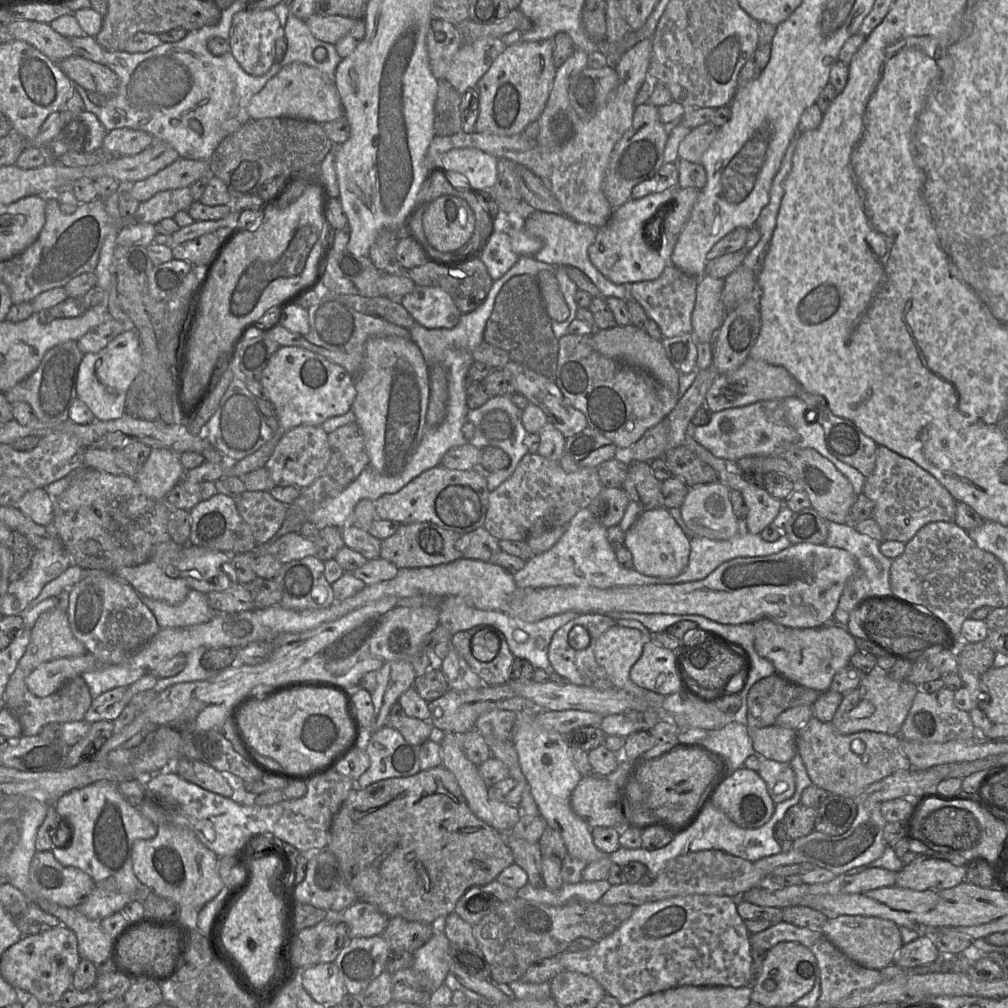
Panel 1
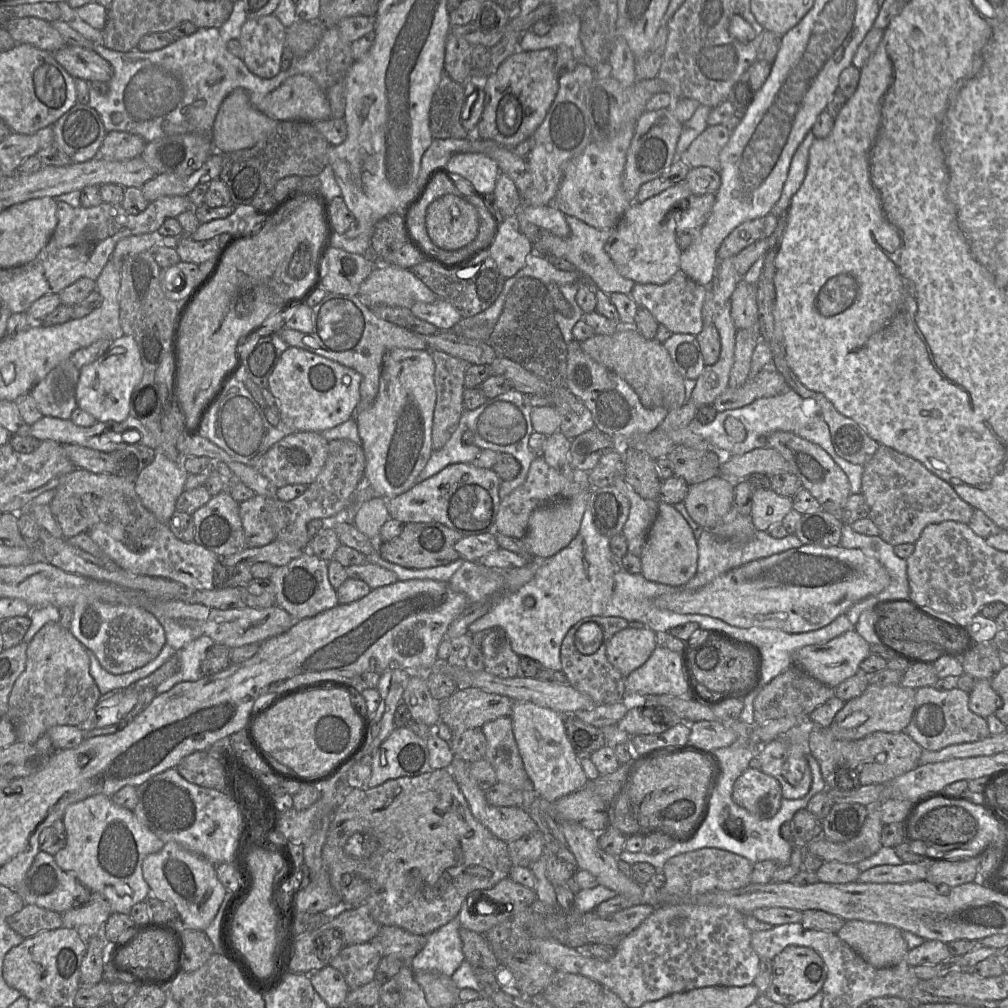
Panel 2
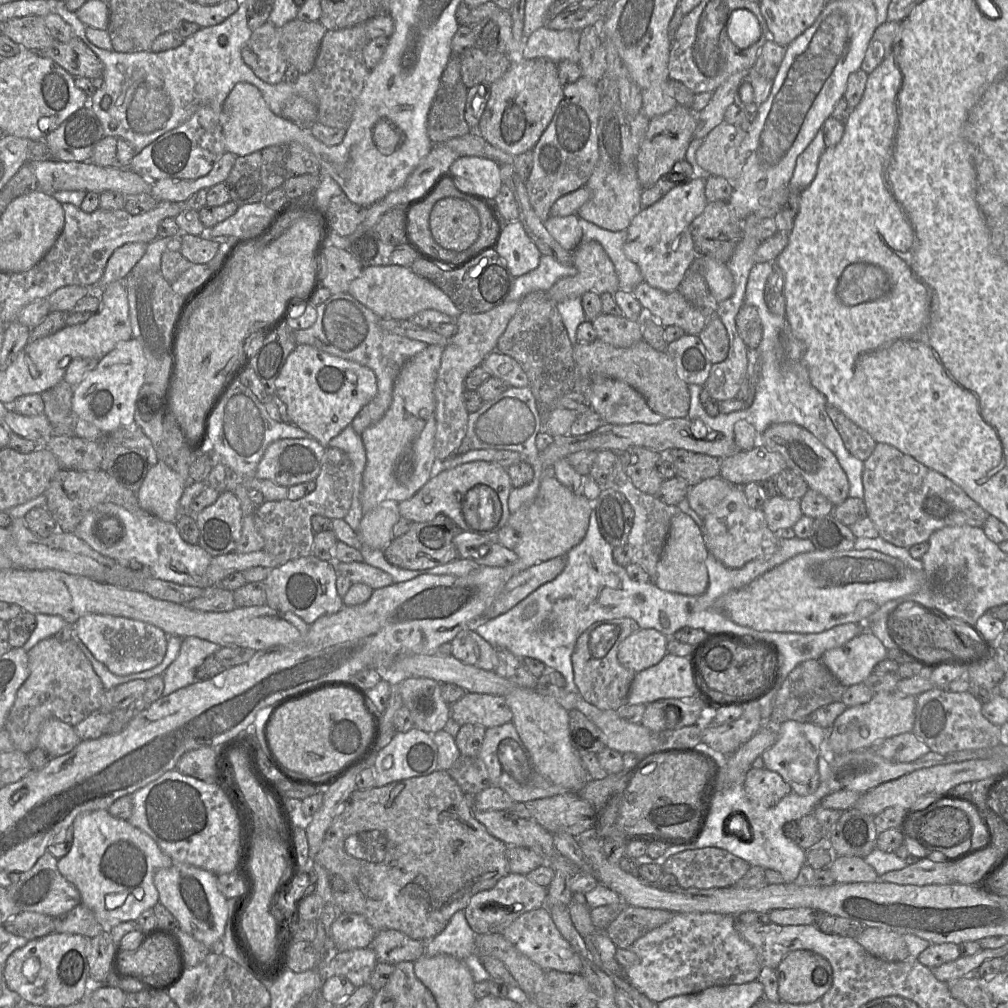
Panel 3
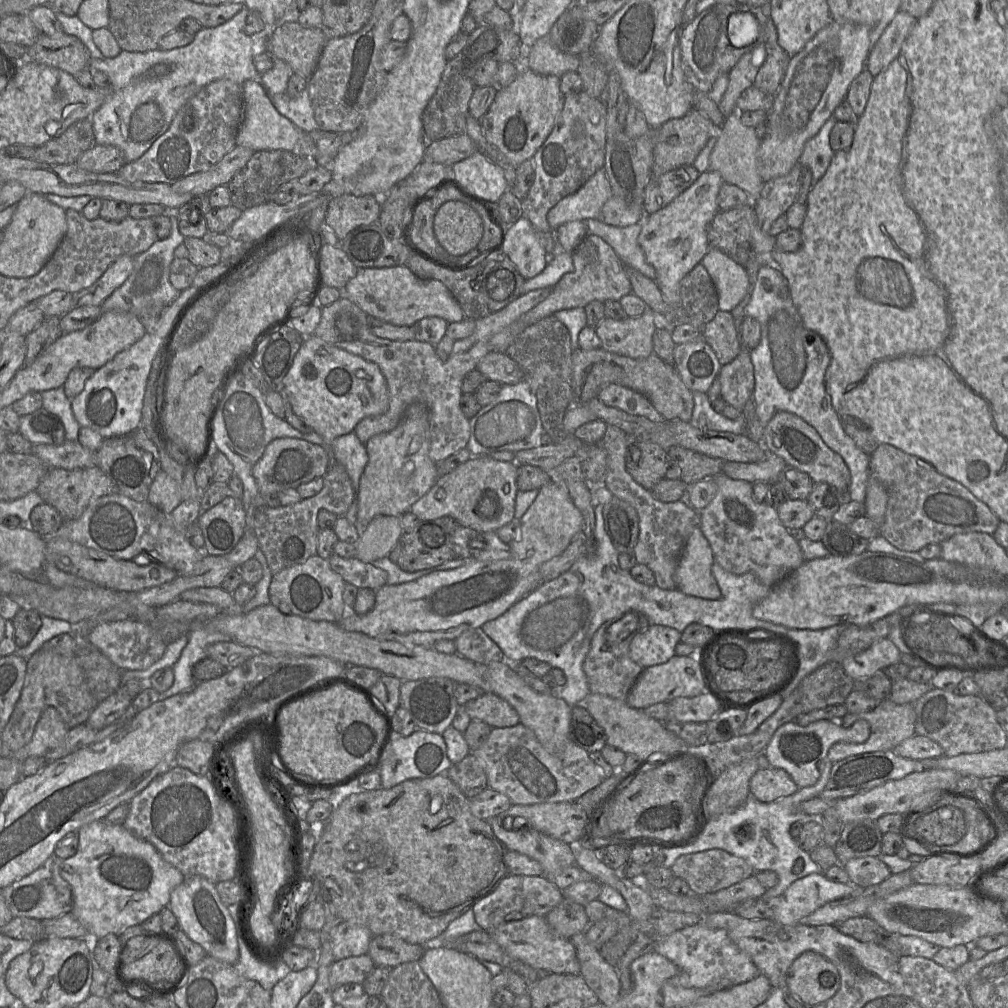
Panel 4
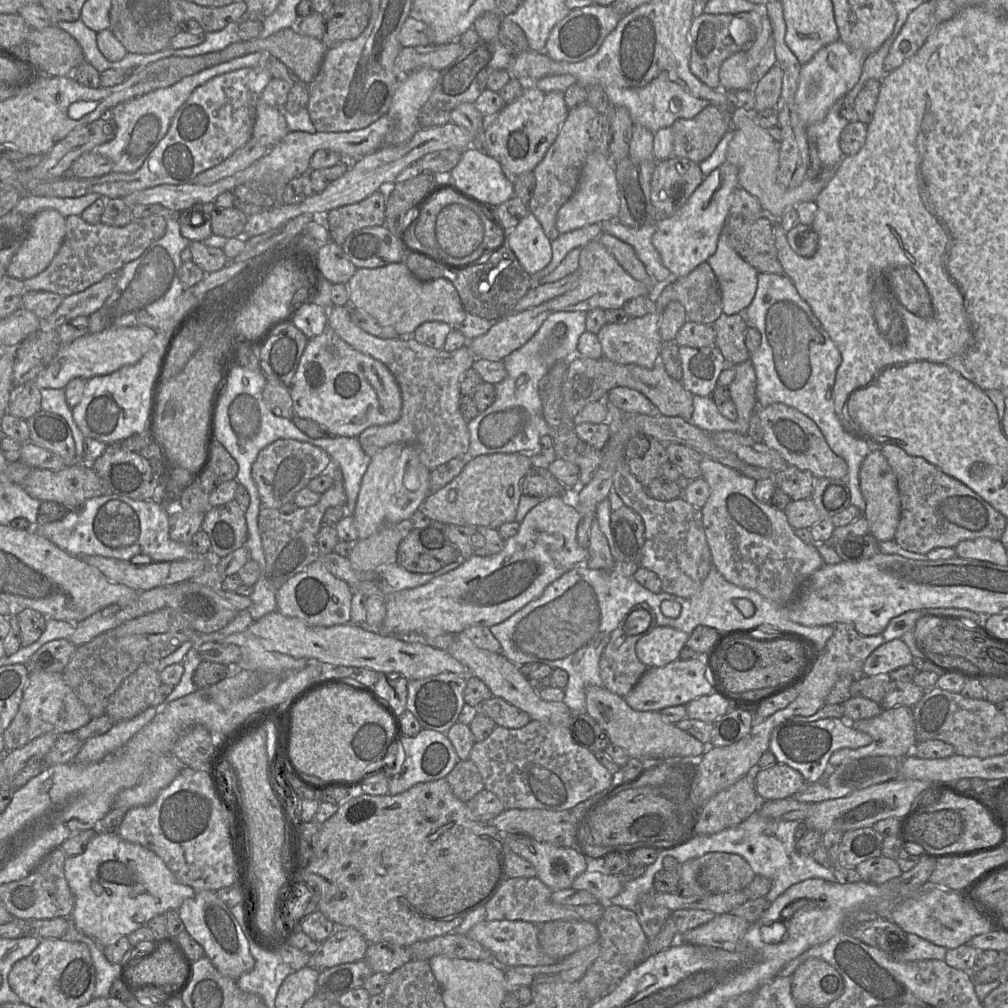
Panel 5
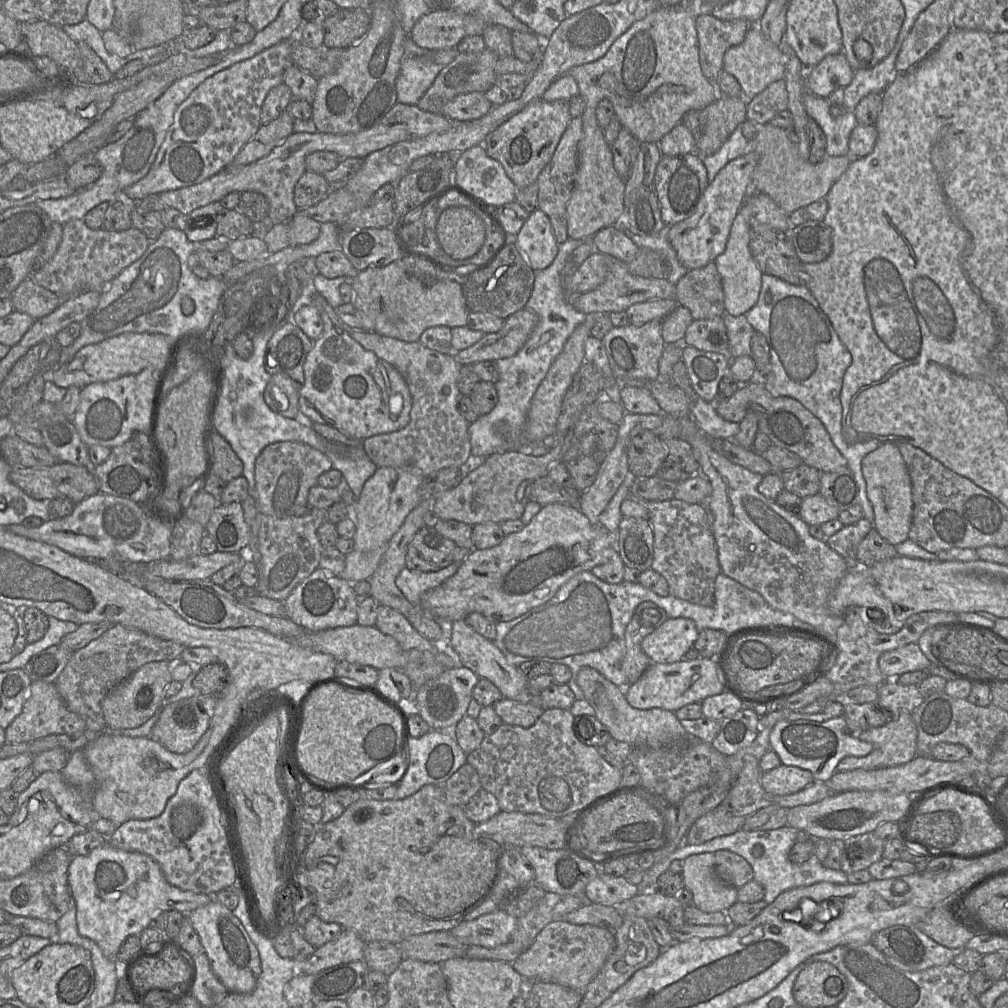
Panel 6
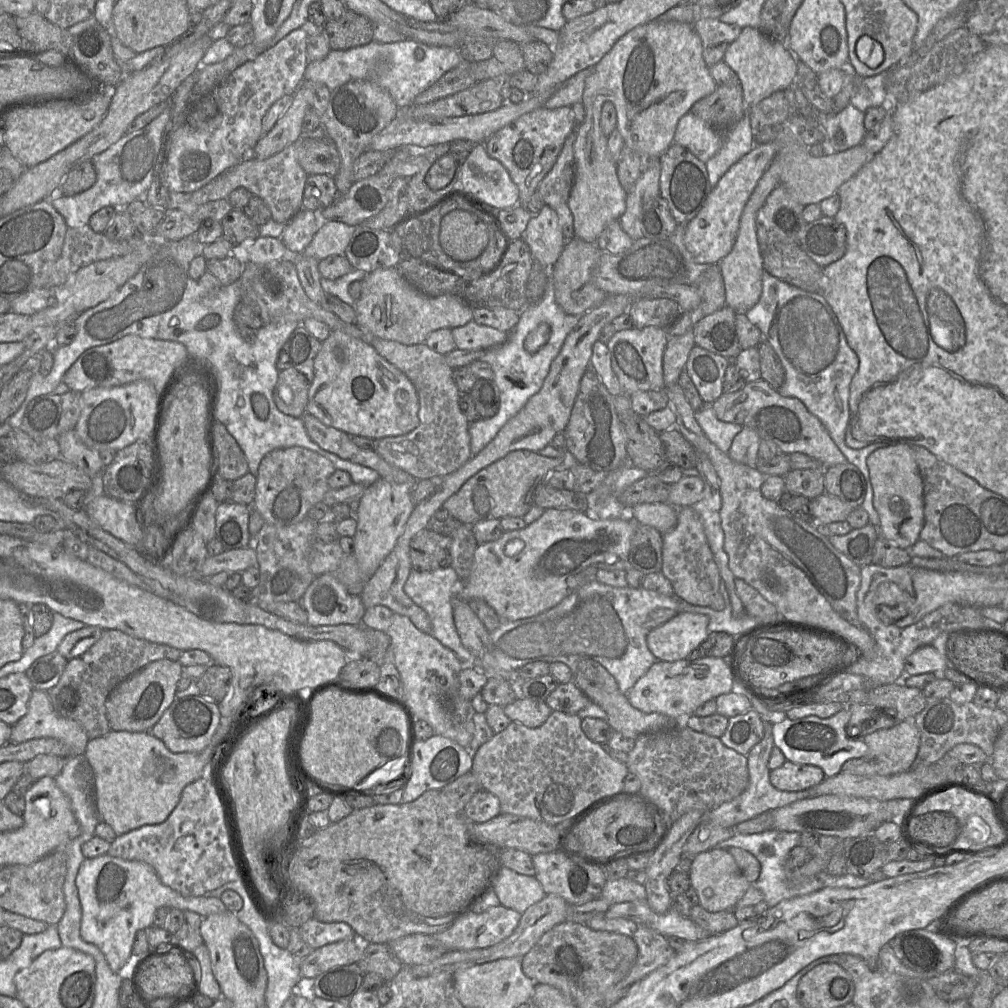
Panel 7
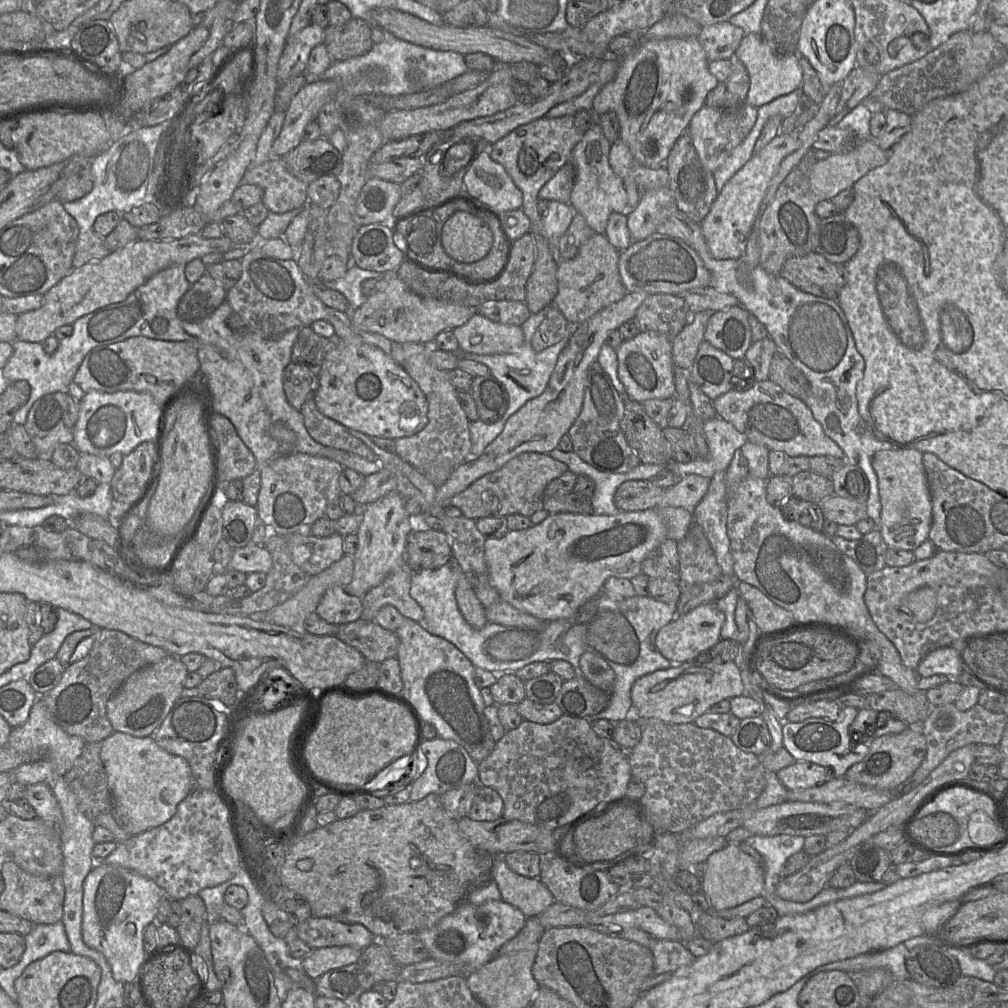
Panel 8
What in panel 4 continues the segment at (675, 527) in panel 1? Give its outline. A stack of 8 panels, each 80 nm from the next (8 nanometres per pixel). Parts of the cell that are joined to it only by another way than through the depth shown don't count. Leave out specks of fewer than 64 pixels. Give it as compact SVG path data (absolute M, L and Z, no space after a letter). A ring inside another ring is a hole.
M696 527L679 558L674 574L675 589L689 596L719 599L720 590L711 572L713 563L711 547L700 527Z

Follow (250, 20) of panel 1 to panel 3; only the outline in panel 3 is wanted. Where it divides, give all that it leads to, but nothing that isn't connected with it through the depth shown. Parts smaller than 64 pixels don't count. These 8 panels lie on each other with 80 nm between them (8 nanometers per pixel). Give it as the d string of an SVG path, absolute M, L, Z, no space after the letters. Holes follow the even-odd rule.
M267 21L252 31L246 47L258 57L258 65L251 68L256 76L269 84L284 80L288 62L280 46L279 28Z

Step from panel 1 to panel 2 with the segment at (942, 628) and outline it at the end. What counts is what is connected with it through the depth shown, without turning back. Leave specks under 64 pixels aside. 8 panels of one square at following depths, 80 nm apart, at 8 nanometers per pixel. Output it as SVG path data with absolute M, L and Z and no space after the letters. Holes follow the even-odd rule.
M909 599L880 602L872 609L876 614L877 636L883 645L893 650L916 658L931 660L945 654L963 654L973 648L973 641L968 634L940 618L920 611L920 606Z

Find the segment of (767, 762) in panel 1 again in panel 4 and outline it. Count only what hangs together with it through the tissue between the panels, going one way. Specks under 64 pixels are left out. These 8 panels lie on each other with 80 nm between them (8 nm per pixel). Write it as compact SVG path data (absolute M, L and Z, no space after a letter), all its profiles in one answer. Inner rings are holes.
M823 719L806 726L798 725L794 721L783 724L775 731L764 750L770 766L784 769L798 788L814 785L821 773L821 763L833 744L864 743L870 736L869 726L864 720L857 720L850 728L842 727L839 721Z

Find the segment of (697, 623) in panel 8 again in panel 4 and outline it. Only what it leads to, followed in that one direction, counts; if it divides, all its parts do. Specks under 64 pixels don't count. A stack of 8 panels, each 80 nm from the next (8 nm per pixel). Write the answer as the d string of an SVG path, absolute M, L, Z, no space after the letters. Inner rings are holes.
M661 625L649 626L637 634L629 647L630 658L643 669L663 664L675 654L681 633L673 628Z

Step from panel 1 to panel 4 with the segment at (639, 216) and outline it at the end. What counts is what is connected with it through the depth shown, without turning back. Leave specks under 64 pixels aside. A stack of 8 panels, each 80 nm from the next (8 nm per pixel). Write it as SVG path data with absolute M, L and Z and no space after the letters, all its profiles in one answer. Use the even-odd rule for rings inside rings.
M719 172L700 173L697 180L666 207L648 214L641 222L638 242L647 261L655 268L659 290L665 301L673 306L681 306L679 285L683 278L708 253L710 245L707 227L720 211L717 196L724 183Z

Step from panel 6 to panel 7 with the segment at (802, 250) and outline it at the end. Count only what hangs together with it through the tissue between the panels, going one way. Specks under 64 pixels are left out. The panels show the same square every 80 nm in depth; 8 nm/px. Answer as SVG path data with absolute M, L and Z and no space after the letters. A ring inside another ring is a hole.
M822 216L808 223L805 238L799 246L821 267L840 258L846 252L847 232L834 217Z

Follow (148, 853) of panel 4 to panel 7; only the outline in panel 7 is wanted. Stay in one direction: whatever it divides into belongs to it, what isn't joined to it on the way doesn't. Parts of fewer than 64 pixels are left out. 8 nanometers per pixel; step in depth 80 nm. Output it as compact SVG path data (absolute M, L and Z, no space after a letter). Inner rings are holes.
M108 854L84 859L75 884L81 905L81 939L97 946L115 973L123 970L132 952L136 933L152 926L153 917L160 907L192 911L201 917L221 914L227 908L219 898L183 896L164 885L155 870L140 861L124 860Z

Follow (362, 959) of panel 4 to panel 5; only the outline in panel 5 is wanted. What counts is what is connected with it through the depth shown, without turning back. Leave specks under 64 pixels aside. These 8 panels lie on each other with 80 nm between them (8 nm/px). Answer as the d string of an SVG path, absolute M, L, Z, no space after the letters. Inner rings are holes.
M365 959L322 969L315 995L325 1002L337 1002L346 992L363 987L372 972Z

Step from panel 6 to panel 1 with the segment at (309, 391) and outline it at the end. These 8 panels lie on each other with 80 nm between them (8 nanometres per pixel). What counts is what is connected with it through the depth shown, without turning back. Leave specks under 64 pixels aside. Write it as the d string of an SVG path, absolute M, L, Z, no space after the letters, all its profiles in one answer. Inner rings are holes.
M295 346L279 347L263 370L260 384L273 402L285 432L300 425L321 426L325 420L347 413L356 396L353 378L344 368Z

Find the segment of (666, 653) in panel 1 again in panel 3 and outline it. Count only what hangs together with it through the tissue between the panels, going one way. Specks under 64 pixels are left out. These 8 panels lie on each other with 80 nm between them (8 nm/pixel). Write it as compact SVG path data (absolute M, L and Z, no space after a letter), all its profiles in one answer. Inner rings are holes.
M667 653L654 666L635 674L627 703L649 704L666 698L693 698L700 694L692 656Z

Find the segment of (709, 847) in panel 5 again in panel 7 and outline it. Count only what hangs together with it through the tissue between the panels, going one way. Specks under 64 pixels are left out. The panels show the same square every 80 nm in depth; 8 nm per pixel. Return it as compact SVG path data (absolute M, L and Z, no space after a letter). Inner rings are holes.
M776 829L762 831L756 834L735 834L731 838L718 843L716 849L729 849L738 847L750 852L760 863L761 870L754 884L764 896L764 900L773 907L784 899L810 894L825 887L859 888L873 883L872 879L861 879L854 875L833 876L827 871L820 872L801 883L792 883L789 879L790 872L787 869L787 856L792 848L800 845L799 832L786 832Z

